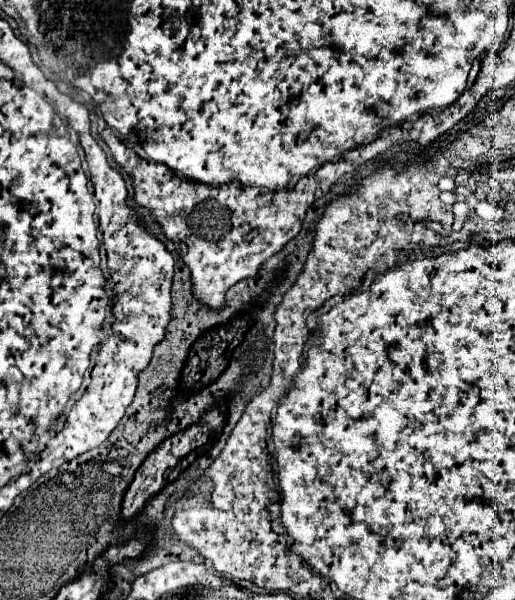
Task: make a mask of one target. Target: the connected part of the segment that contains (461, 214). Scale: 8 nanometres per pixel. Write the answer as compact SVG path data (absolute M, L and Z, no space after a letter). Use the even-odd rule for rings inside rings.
M466 200L462 202L456 202L456 206L453 206L453 213L455 217L453 230L456 230L456 228L460 227L460 223L461 223L461 228L463 227L464 223L467 220L467 215L469 211L470 211L469 206ZM461 204L463 204L463 206Z

